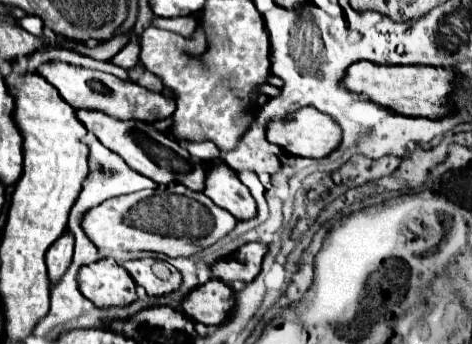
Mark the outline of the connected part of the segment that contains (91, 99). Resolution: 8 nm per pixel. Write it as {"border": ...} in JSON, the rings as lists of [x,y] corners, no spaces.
{"border":[[[53,61],[53,63],[45,63],[39,73],[51,83],[55,85],[55,89],[63,95],[63,99],[73,107],[73,109],[87,109],[87,111],[101,111],[109,117],[115,117],[119,121],[129,121],[129,119],[137,119],[143,123],[155,123],[155,121],[163,121],[169,119],[175,111],[175,103],[173,99],[165,97],[163,93],[155,93],[149,91],[145,87],[141,87],[139,83],[133,81],[123,81],[117,79],[109,73],[101,73],[101,71],[91,71],[91,69],[83,69],[83,67],[73,67],[61,61]]]}

